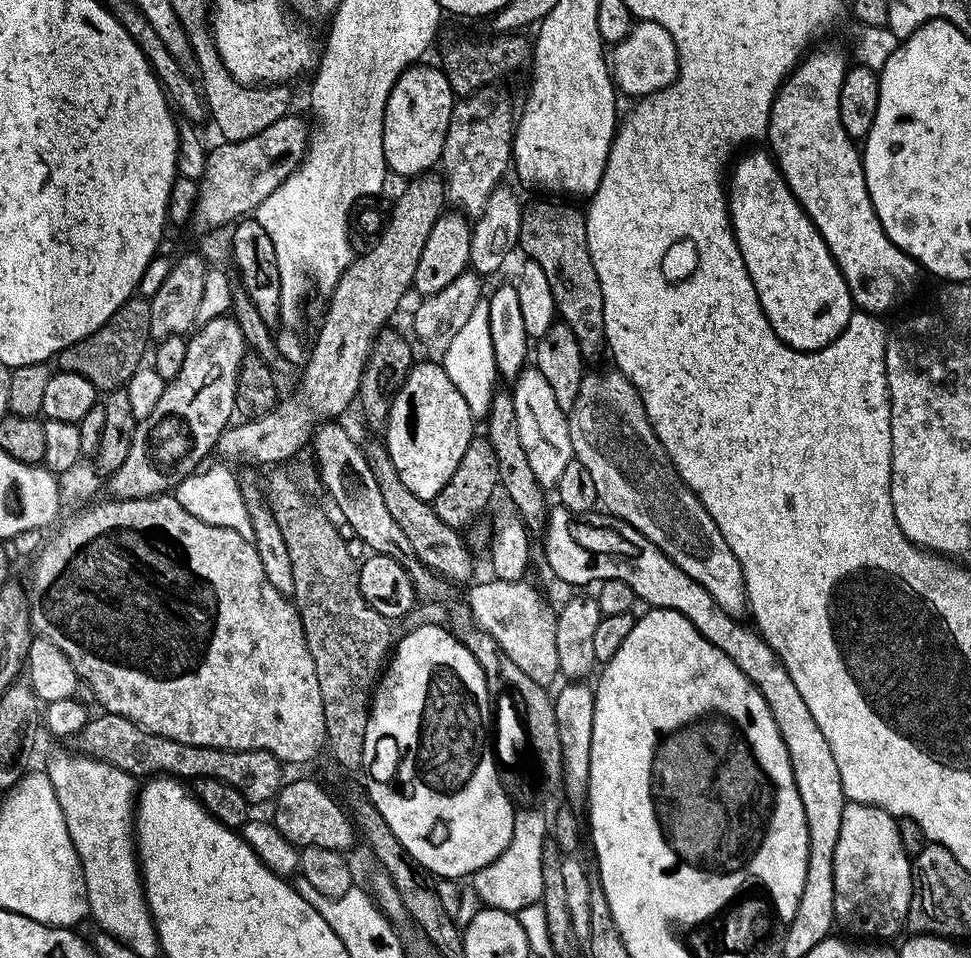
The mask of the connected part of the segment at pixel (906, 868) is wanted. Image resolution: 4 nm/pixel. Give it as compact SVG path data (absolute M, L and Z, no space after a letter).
M845 803L840 837L832 859L836 924L856 936L877 936L880 942L887 941L884 940L887 936L898 935L900 927L905 927L914 891L914 864L910 856L904 853L904 844L900 841L900 832L895 823L897 821L891 812L884 812L873 804Z

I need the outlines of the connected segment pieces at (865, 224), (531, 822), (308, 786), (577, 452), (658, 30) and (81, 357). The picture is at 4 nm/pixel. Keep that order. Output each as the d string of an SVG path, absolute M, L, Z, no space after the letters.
M820 48L817 52L809 51L777 87L780 89L777 90L776 97L773 100L771 97L770 111L766 116L767 147L779 164L780 172L794 198L804 207L804 213L814 222L834 262L842 270L853 305L861 312L885 314L895 306L896 299L915 282L916 275L921 275L922 269L911 256L894 246L886 230L882 230L882 222L874 210L866 186L861 149L857 141L850 139L846 130L842 130L842 118L838 118L838 94L842 94L845 71L844 56L838 49Z
M517 811L510 846L506 846L506 850L502 850L497 860L481 868L478 873L480 896L487 907L516 914L523 907L543 901L546 875L543 868L543 850L547 836L550 836L550 824L546 816L544 820L540 812Z
M292 780L281 787L274 797L276 817L274 823L282 835L297 849L325 848L347 853L358 844L357 828L349 813L316 780Z
M619 370L612 372L585 371L582 386L578 386L578 398L574 398L572 411L567 413L566 419L570 426L570 446L574 459L586 466L587 472L594 481L597 498L603 511L610 516L616 516L622 522L634 526L638 534L650 538L678 570L682 570L698 586L702 586L726 610L726 614L737 618L743 617L743 612L749 607L748 591L744 585L742 566L738 558L734 558L734 550L722 538L722 530L710 518L706 506L688 489L686 482L672 465L672 459L656 436L654 426L644 409L642 398L631 380L627 380Z
M653 20L633 23L630 34L611 49L610 69L615 87L623 95L625 92L631 98L643 98L661 92L663 88L670 87L680 73L674 38L670 38L670 34L666 34L666 30Z
M128 299L107 322L98 326L98 330L63 348L54 358L55 367L61 372L82 374L82 378L94 385L100 394L125 387L133 374L145 363L144 351L148 344L150 348L152 306L147 299L136 299Z

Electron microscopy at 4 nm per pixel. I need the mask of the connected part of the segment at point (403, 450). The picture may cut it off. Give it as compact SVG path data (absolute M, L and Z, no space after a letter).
M413 363L406 382L398 390L390 406L390 418L386 429L386 447L398 470L398 478L418 498L433 501L436 495L450 482L466 446L474 435L474 421L466 398L458 394L458 386L450 382L443 363Z

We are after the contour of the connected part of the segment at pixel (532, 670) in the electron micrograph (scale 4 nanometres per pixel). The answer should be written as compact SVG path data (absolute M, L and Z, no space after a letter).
M488 578L485 584L473 583L468 592L471 623L494 638L506 657L536 682L552 686L560 676L556 645L556 612L528 582L512 583Z

